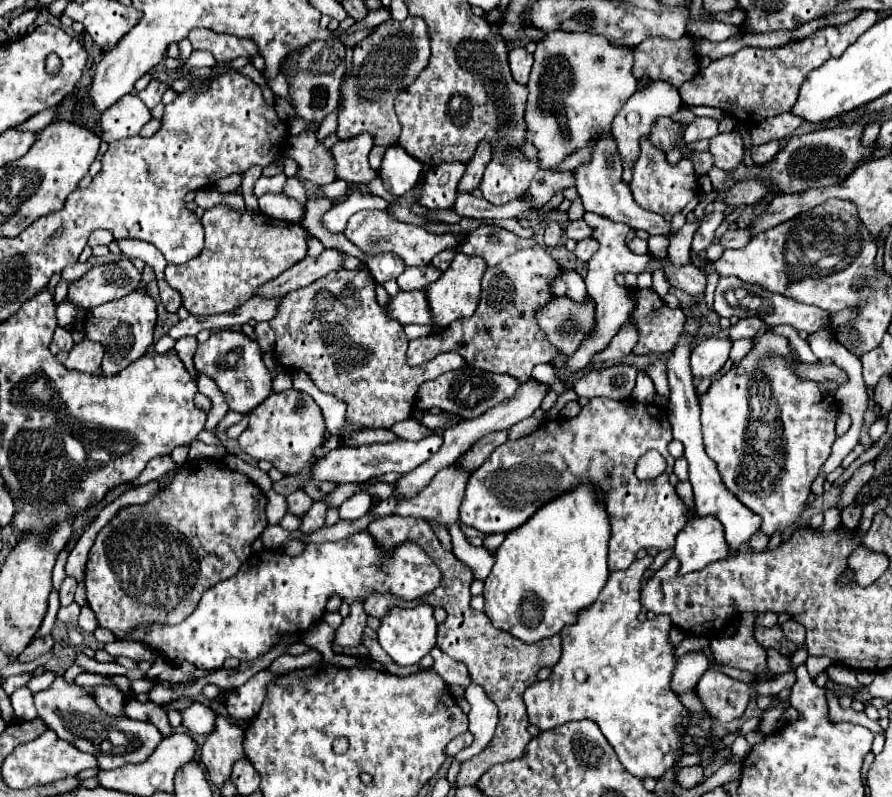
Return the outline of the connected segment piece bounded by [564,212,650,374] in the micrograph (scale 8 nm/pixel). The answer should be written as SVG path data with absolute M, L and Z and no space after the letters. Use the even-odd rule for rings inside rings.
M592 212L584 214L584 222L588 222L588 226L592 226L592 238L600 244L598 252L588 262L588 276L586 276L588 296L596 304L596 322L594 322L592 334L580 344L580 350L576 350L576 354L566 358L564 370L570 370L572 374L578 370L584 370L592 362L592 356L602 352L610 344L610 340L616 336L616 332L622 328L622 324L630 318L630 314L634 310L632 292L622 288L620 284L616 284L616 276L626 274L626 272L644 272L646 266L650 264L648 254L638 256L628 250L628 246L626 246L626 234L630 230L628 226L624 226L620 222L612 222L608 218L600 218L598 214L592 214Z

